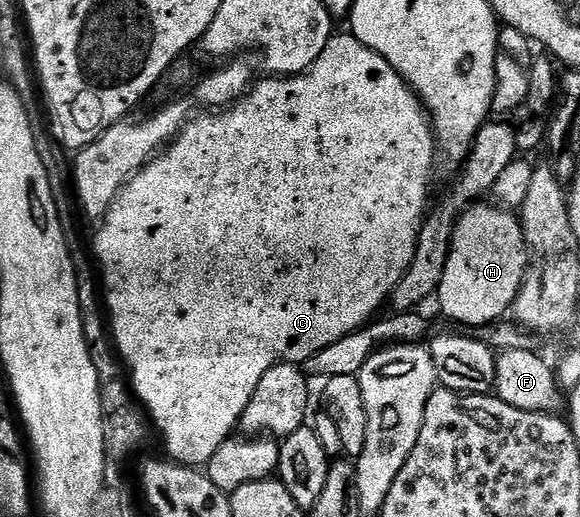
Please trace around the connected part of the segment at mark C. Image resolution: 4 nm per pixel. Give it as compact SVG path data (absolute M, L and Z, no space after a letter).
M338 32L329 40L327 47L323 47L323 55L319 55L319 59L315 59L315 63L306 73L299 73L295 77L266 76L264 79L261 79L265 81L258 80L256 84L242 96L240 101L222 108L220 111L206 112L209 113L206 117L197 117L194 121L193 118L186 120L184 129L177 134L176 139L173 140L168 147L162 149L153 160L148 161L148 163L119 190L116 199L113 200L111 207L107 210L103 220L100 222L100 225L102 225L101 230L97 233L97 253L95 249L95 257L96 260L97 257L101 260L99 273L103 278L104 292L105 289L109 292L106 297L104 294L103 305L107 310L107 321L111 326L111 337L115 342L116 352L119 354L120 360L124 362L124 364L126 361L126 363L129 364L130 371L133 372L131 389L135 394L136 400L147 410L156 432L158 429L158 431L165 436L165 449L169 452L166 454L168 454L172 460L182 465L191 465L194 467L208 466L211 455L215 455L215 451L219 451L219 447L228 437L234 436L243 411L247 407L247 403L251 403L251 395L255 395L255 387L259 387L259 379L263 379L263 375L272 365L280 365L285 362L304 363L311 355L315 355L315 351L323 351L323 347L331 347L331 343L335 343L339 339L343 339L347 335L357 332L359 329L364 329L370 321L374 320L376 313L373 312L375 312L384 301L386 304L386 302L392 298L393 288L399 284L405 272L411 267L411 259L415 259L415 247L421 234L421 225L425 222L425 215L431 208L429 188L433 185L433 164L436 163L437 157L439 158L439 146L433 132L433 122L429 114L426 113L425 107L417 97L417 94L414 93L409 84L397 74L395 67L391 67L391 63L387 63L387 59L383 59L383 55L371 51L371 47L359 43L359 39L355 39L352 32L344 32L345 33Z

